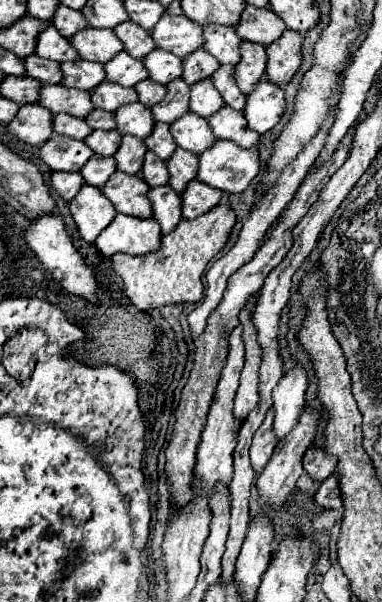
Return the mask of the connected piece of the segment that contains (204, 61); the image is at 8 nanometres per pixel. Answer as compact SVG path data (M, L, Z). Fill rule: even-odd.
M198 49L190 55L186 55L186 59L182 59L182 67L184 67L182 79L188 85L192 85L204 77L210 77L220 67L220 63L210 53L206 53L204 49Z

